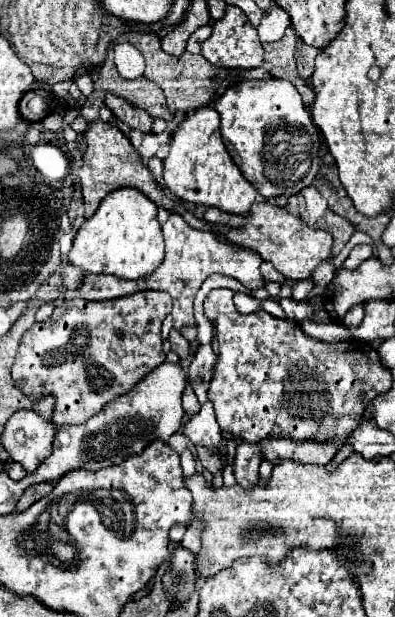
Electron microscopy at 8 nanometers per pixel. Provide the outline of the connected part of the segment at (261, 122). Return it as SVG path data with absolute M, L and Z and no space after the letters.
M267 78L267 80L244 80L239 86L229 88L223 96L213 102L213 108L221 114L221 136L227 146L229 156L239 166L241 174L257 188L263 198L275 198L285 194L287 198L299 194L303 188L311 186L319 168L319 130L305 110L299 92L289 84L289 80Z

